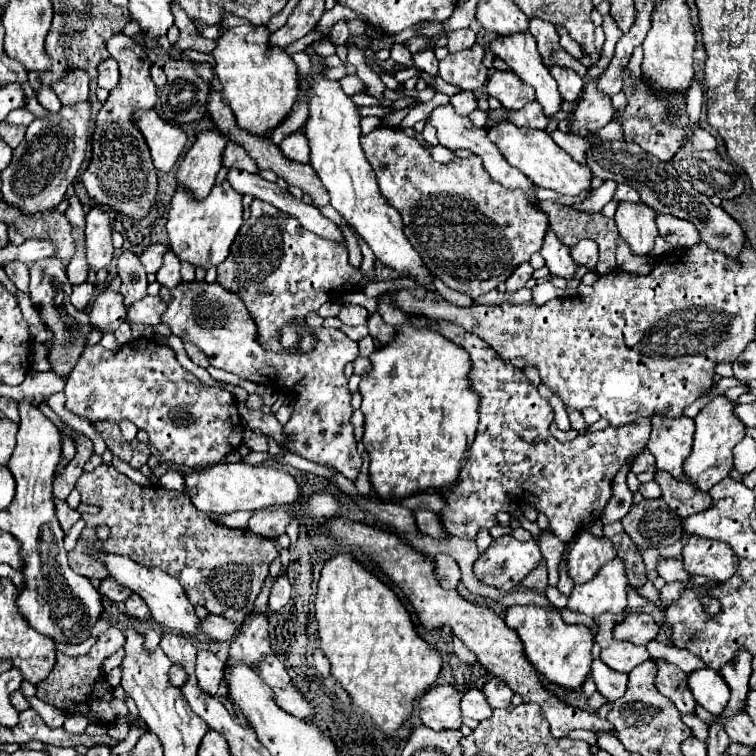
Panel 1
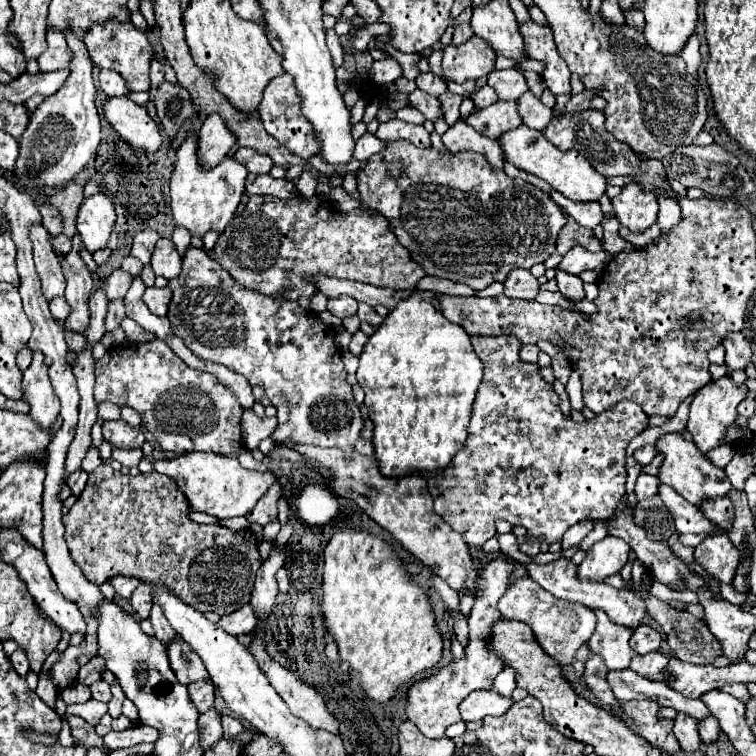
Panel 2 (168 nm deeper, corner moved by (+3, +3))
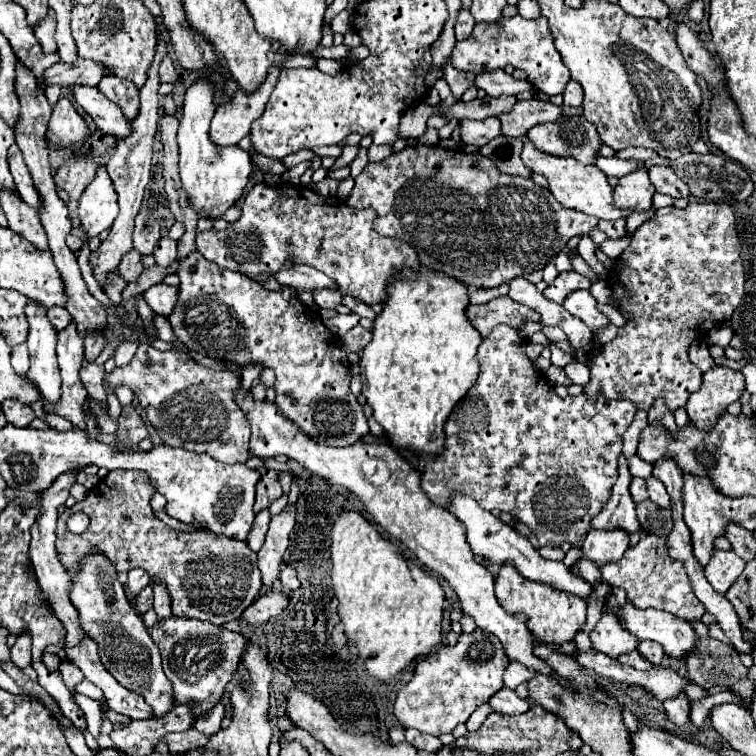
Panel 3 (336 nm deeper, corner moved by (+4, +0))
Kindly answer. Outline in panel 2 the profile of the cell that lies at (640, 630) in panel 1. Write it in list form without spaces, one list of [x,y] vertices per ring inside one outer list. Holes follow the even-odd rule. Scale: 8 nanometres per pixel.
[[[640,626],[634,630],[632,638],[630,638],[630,646],[634,648],[634,652],[638,654],[648,654],[660,648],[660,634],[652,628],[652,626]]]

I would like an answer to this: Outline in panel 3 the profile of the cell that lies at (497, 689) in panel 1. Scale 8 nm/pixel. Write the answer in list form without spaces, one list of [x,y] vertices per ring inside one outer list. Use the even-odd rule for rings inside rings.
[[[511,661],[509,663],[509,669],[503,675],[503,681],[505,681],[505,687],[515,689],[517,685],[525,683],[529,677],[533,677],[533,671],[531,669],[527,669],[525,665],[521,665],[519,661]]]

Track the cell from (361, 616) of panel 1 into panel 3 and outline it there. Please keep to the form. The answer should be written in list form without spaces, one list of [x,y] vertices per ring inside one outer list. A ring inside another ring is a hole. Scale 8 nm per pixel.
[[[357,511],[341,513],[333,525],[331,565],[339,619],[371,677],[389,683],[415,657],[427,655],[441,643],[445,593],[439,581],[407,563],[395,545],[385,541]]]

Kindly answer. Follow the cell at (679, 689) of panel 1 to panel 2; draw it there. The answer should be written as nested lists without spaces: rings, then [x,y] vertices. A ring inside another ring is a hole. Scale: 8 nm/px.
[[[650,652],[646,656],[636,654],[630,662],[630,668],[650,680],[660,680],[664,682],[664,672],[666,672],[666,664],[668,664],[668,656],[662,652]]]

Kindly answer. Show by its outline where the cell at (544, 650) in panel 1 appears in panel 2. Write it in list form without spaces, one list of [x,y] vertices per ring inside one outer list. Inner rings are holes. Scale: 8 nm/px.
[[[528,576],[518,578],[508,586],[506,594],[498,602],[498,610],[506,620],[520,620],[528,624],[546,654],[550,654],[562,666],[572,664],[576,650],[590,640],[596,628],[596,614],[590,608],[584,608],[578,602],[558,600],[556,596],[548,594],[540,584],[532,582],[532,578]]]

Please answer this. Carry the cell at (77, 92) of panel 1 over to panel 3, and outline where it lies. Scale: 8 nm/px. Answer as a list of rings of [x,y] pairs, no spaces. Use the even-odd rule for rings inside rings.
[[[49,9],[47,19],[43,19],[37,27],[35,27],[35,37],[43,49],[43,53],[57,53],[57,43],[55,43],[55,13],[53,9]]]

